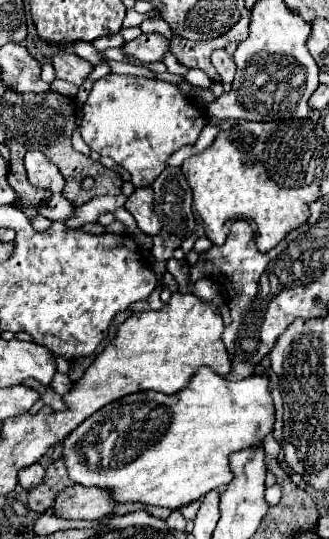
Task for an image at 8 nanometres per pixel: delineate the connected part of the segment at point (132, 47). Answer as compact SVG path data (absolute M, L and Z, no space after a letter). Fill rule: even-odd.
M149 33L149 35L139 35L133 41L127 41L123 45L123 53L127 57L133 57L141 63L155 63L161 61L163 55L167 53L169 43L165 37L161 37L159 33Z

